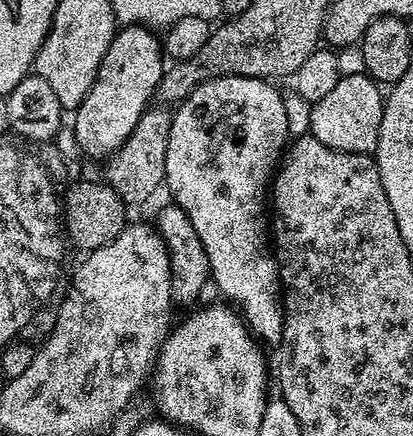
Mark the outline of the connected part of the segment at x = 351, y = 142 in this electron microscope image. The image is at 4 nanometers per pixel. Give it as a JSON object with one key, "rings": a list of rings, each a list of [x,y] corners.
{"rings":[[[349,74],[341,77],[326,97],[312,104],[310,113],[310,134],[328,148],[341,152],[376,152],[379,125],[382,123],[384,94],[380,86],[366,74]]]}

